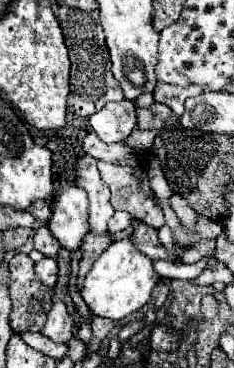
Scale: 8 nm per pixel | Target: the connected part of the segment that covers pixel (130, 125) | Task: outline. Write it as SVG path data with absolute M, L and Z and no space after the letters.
M130 100L110 102L100 112L90 116L90 126L106 144L124 142L136 128L136 106Z

